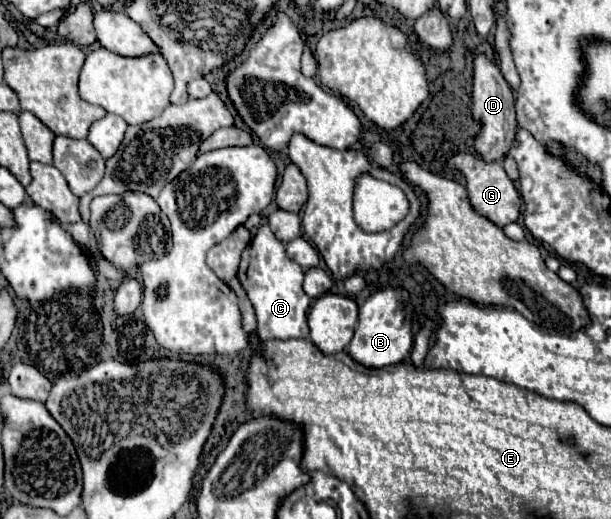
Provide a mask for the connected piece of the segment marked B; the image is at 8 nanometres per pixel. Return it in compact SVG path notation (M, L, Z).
M385 289L377 291L367 297L367 301L359 309L359 321L355 327L355 335L347 347L347 353L351 359L367 369L383 369L387 365L397 365L401 363L411 347L413 347L413 329L411 329L411 319L405 317L403 307L399 305L403 289Z

